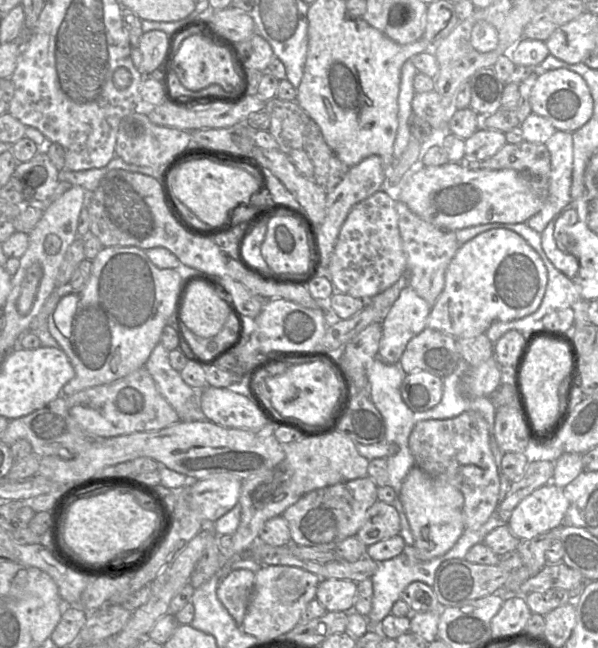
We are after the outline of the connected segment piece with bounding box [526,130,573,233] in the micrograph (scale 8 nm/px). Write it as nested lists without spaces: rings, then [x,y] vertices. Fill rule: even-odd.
[[[556,130],[545,143],[551,155],[548,196],[542,208],[526,223],[542,233],[548,223],[570,203],[573,172],[573,132]]]

